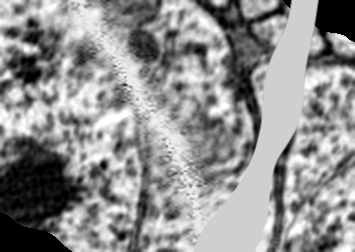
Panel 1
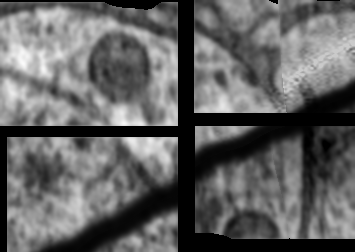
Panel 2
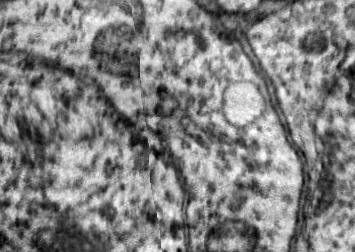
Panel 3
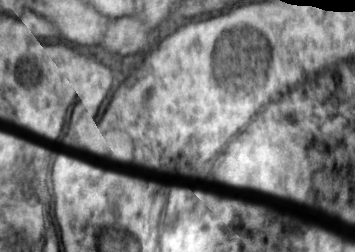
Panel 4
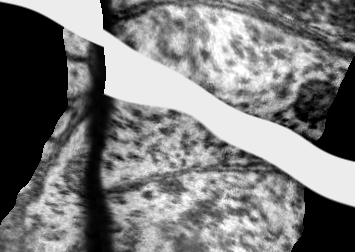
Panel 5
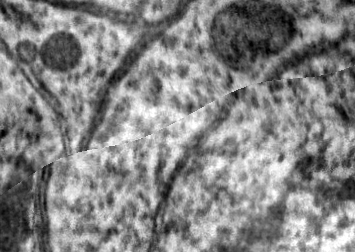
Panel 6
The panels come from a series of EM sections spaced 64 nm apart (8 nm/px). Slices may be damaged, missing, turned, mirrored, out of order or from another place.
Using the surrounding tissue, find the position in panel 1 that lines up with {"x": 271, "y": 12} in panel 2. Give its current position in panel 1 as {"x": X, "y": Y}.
{"x": 277, "y": 11}

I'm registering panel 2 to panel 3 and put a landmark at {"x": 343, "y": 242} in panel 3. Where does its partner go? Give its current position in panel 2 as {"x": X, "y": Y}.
{"x": 354, "y": 217}

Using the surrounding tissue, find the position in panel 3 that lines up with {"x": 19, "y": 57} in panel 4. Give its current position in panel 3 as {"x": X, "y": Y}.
{"x": 323, "y": 28}

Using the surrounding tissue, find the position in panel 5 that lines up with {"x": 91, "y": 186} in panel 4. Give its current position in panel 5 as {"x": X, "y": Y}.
{"x": 273, "y": 61}

